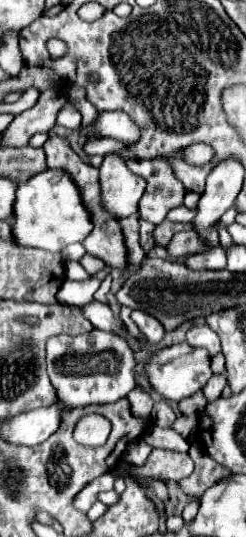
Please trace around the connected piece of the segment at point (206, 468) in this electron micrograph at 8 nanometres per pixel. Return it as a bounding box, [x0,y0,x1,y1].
[178,445,230,495]

